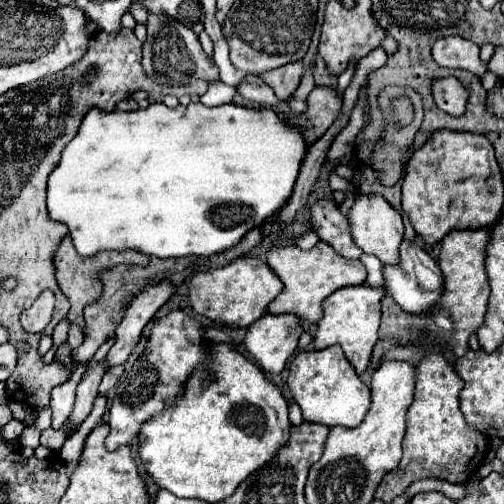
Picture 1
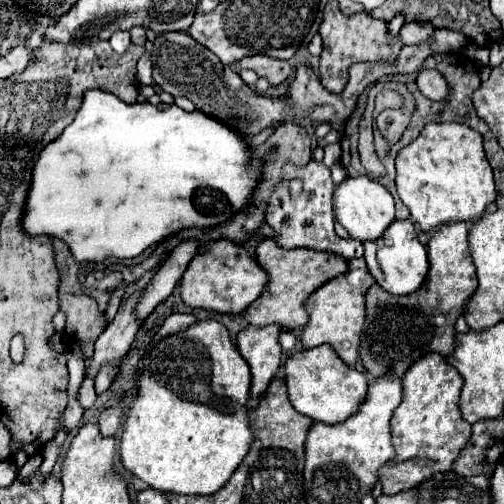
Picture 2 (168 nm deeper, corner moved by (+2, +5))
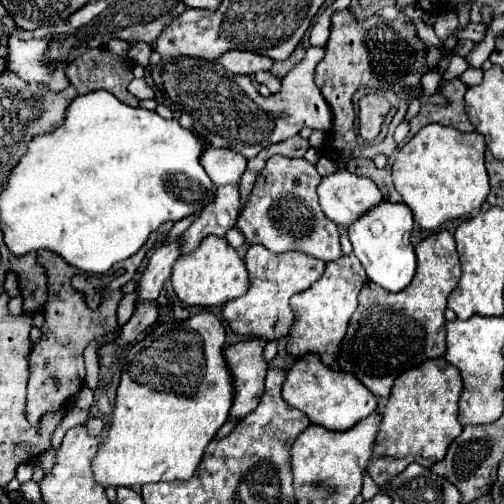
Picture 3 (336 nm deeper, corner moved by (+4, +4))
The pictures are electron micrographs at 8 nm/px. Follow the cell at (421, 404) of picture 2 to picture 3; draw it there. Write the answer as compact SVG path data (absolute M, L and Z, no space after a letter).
M444 357L428 359L394 381L390 401L384 409L384 421L376 437L374 457L366 469L378 487L388 489L392 477L400 475L410 463L422 463L430 469L446 457L448 445L462 433L462 425L458 423L460 393L462 377Z

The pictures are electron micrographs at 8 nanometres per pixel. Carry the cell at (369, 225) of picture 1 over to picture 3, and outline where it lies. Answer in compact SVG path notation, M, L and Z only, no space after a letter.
M338 169L334 175L322 177L318 197L322 211L338 227L350 227L384 201L378 185L372 179L346 169Z

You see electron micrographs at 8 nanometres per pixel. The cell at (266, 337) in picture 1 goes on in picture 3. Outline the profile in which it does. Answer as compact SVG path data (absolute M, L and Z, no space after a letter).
M248 339L234 343L224 351L230 371L234 373L234 405L230 419L246 417L258 403L264 393L264 379L268 363L264 359L266 339Z

